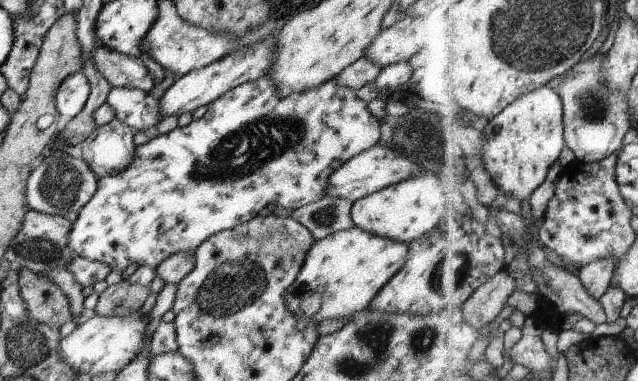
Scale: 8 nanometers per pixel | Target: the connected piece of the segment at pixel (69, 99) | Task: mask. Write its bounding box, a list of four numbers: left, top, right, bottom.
[54,71,89,124]

